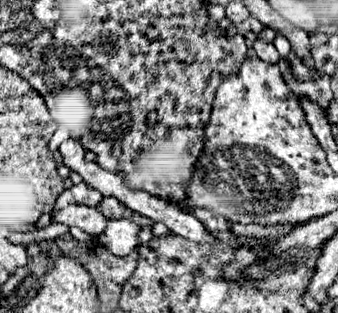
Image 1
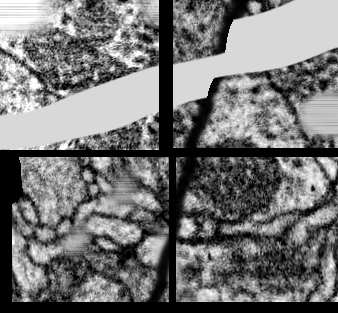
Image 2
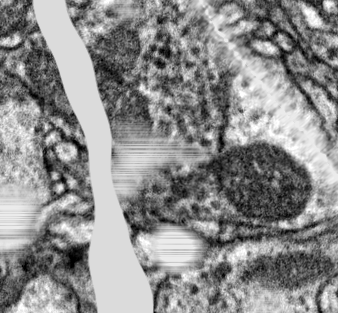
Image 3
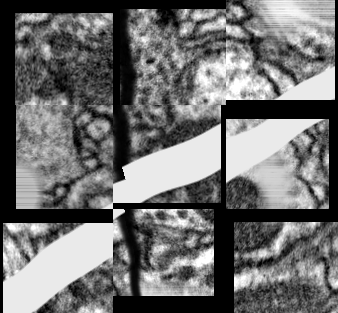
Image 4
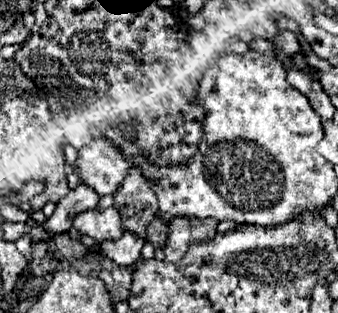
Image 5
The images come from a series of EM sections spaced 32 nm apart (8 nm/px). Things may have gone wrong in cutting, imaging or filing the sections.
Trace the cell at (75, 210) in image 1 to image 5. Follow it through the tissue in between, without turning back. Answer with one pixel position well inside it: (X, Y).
(101, 225)

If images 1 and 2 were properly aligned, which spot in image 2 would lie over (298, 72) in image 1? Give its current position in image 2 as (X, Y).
(288, 77)

